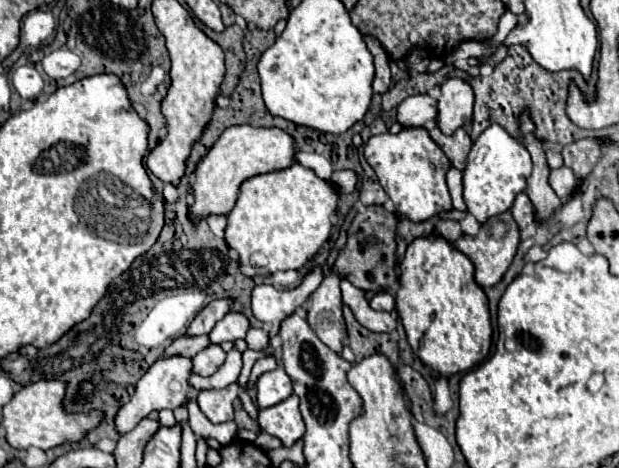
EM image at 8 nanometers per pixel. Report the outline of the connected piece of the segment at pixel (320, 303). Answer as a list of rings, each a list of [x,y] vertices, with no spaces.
[[[327,273],[323,283],[317,287],[317,291],[309,297],[311,307],[307,303],[307,321],[311,329],[317,333],[317,337],[331,347],[333,351],[341,351],[343,339],[347,337],[345,321],[343,321],[343,301],[341,301],[341,289],[339,289],[339,275]]]

